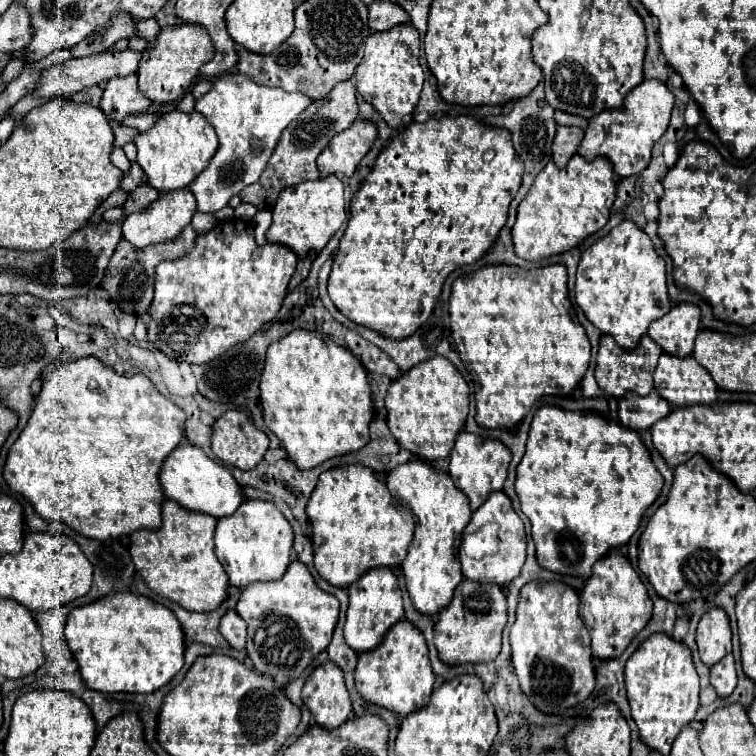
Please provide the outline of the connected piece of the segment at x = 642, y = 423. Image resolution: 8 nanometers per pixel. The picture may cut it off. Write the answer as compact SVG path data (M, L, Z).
M629 391L627 395L623 395L623 399L619 399L619 419L625 427L633 431L649 429L669 411L671 411L669 403L663 397L659 397L655 391L651 391L645 397L635 395L635 391Z

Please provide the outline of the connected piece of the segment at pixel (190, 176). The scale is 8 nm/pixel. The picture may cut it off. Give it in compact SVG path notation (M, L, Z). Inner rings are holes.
M169 111L163 119L149 131L139 133L135 137L137 145L137 163L143 167L149 185L157 191L175 191L185 189L193 183L193 179L209 165L211 157L217 151L217 135L209 121L197 113L183 113L183 111Z

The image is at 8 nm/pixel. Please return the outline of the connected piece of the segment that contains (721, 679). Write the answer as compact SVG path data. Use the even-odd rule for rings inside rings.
M725 655L723 661L711 667L711 685L717 689L719 697L727 697L733 693L737 685L737 675L735 675L735 663L733 655Z

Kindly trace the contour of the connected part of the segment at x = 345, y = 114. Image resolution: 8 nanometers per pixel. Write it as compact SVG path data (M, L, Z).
M345 79L341 83L337 83L327 97L311 103L297 119L293 119L281 139L279 139L279 147L275 147L267 169L263 171L261 179L257 183L253 183L251 187L247 187L247 191L241 191L241 199L245 203L255 205L257 209L273 209L275 199L279 195L279 191L283 187L289 185L297 185L301 181L315 181L319 179L319 171L315 165L315 159L319 157L319 153L323 151L323 147L327 147L327 143L331 141L331 137L335 137L337 133L345 131L347 127L351 127L355 121L359 119L359 105L357 105L357 97L355 97L355 85L351 79Z

